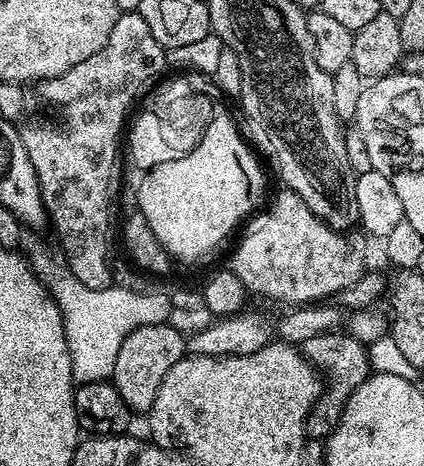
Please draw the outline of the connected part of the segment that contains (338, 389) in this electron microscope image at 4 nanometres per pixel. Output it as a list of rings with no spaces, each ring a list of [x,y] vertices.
[[[332,330],[317,334],[313,338],[305,338],[301,351],[303,357],[315,367],[315,371],[325,377],[319,400],[307,416],[308,437],[313,440],[323,440],[330,436],[337,426],[339,415],[343,413],[343,407],[350,398],[351,392],[357,390],[357,386],[361,386],[361,382],[369,375],[368,349],[346,331]]]

